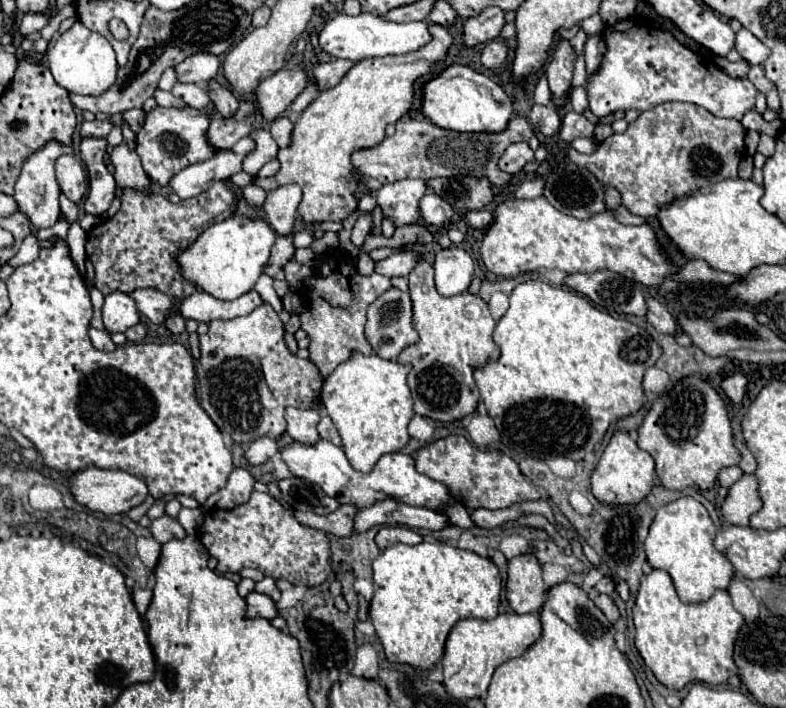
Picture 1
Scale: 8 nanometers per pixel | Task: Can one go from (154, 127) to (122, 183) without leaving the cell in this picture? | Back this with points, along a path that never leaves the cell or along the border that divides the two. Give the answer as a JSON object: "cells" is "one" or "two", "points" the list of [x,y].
{"cells":"two","points":[[136,134],[135,151],[137,152],[139,159],[141,160],[141,165],[143,166],[145,173],[147,173],[147,175],[151,178],[152,182]]}

